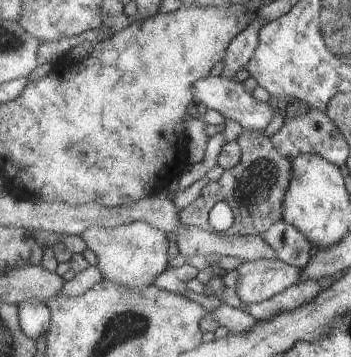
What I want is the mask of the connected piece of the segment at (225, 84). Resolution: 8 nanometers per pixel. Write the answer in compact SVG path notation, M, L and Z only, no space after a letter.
M210 76L202 78L195 83L193 87L195 103L204 104L207 108L217 110L225 118L230 118L238 122L243 129L264 130L270 126L276 108L270 106L270 102L261 102L252 96L252 92L248 92L244 88L242 82L236 80L236 76L228 78L228 76Z

